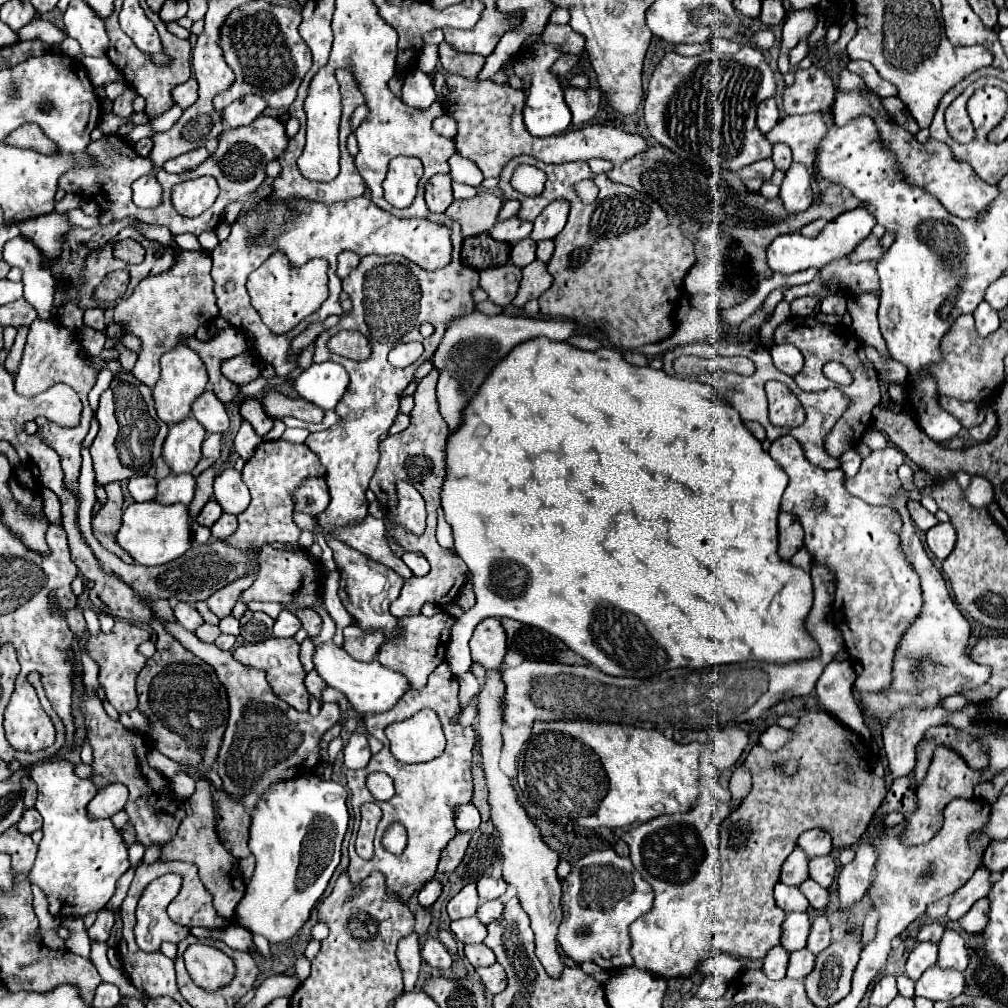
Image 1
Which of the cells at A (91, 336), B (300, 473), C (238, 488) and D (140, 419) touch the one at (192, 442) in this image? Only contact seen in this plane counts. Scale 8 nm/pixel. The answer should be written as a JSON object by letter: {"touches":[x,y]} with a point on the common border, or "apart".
{"A":"apart","B":"apart","C":"apart","D":{"touches":[164,441]}}

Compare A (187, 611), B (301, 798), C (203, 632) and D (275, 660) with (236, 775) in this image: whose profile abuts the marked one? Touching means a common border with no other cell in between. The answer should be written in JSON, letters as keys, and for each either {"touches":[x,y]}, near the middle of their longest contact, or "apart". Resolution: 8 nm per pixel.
{"A":{"touches":[184,627]},"B":{"touches":[285,781]},"C":{"touches":[202,640]},"D":{"touches":[267,682]}}

